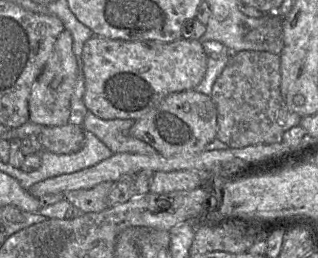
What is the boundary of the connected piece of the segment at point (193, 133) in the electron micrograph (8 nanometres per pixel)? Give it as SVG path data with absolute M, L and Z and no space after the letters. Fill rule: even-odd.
M195 89L172 93L149 113L134 120L131 134L165 156L197 154L217 138L217 109L212 98Z

